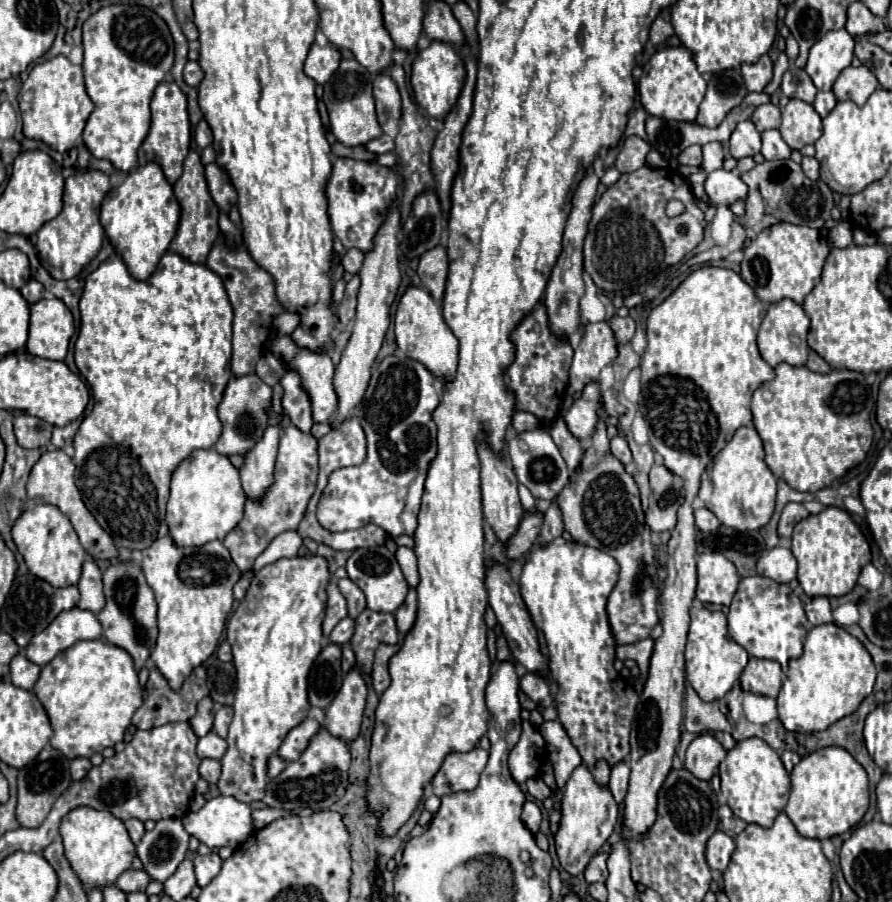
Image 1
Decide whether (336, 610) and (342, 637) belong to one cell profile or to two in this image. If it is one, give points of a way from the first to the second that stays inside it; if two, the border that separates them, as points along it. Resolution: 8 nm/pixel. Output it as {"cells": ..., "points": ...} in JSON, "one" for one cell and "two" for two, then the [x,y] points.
{"cells":"two","points":[[327,639],[330,637],[332,630],[338,625],[338,622],[348,617]]}

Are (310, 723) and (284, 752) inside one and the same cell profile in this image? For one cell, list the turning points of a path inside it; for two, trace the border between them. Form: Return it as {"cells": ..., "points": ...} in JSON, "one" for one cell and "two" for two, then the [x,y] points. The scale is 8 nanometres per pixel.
{"cells":"one","points":[[290,739]]}

